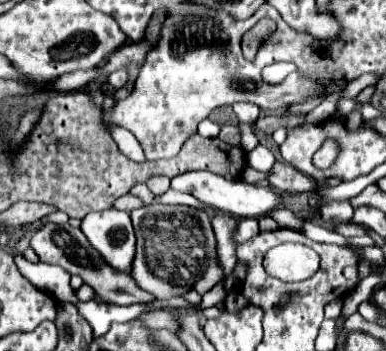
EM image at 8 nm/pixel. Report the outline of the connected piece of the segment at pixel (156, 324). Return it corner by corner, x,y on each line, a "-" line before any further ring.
157,311
157,313
149,313
145,317
141,317
141,321
149,327
149,329
169,329
173,333
179,331
179,323
175,321
175,317
167,311

